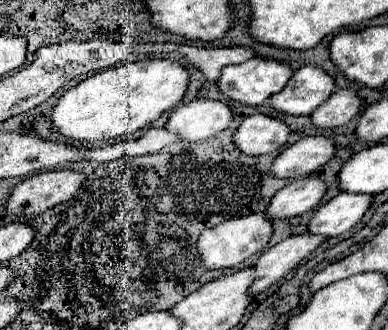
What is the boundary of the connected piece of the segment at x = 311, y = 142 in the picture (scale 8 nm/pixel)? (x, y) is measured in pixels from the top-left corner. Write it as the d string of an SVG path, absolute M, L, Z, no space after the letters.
M307 136L287 146L271 164L279 178L303 178L319 172L335 154L335 142L325 136Z

